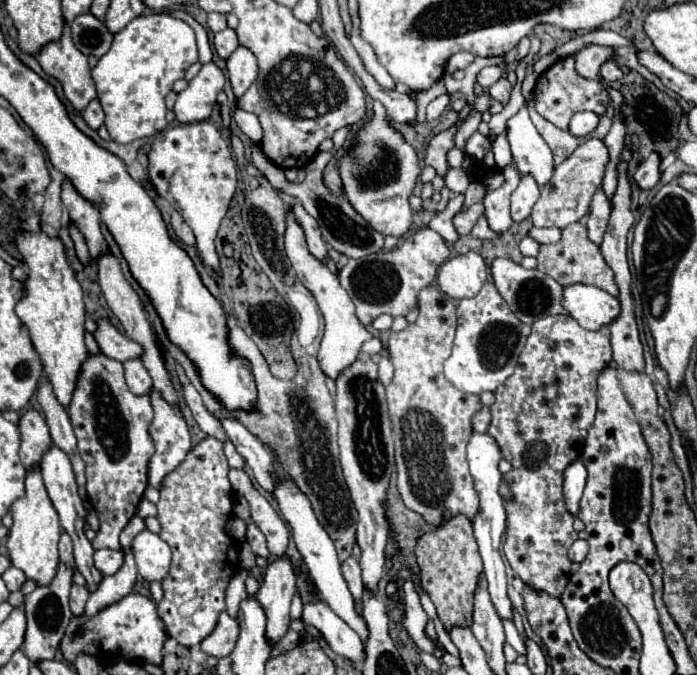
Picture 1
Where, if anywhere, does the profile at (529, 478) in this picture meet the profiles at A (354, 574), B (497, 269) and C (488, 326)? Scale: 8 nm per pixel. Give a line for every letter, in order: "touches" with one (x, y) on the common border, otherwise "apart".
A: apart
B: touches (548, 315)
C: touches (517, 359)

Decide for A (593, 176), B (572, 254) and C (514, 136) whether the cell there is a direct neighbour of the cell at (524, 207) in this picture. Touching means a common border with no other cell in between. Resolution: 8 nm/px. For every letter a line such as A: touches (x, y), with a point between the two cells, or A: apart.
A: touches (535, 202)
B: apart
C: touches (533, 177)

